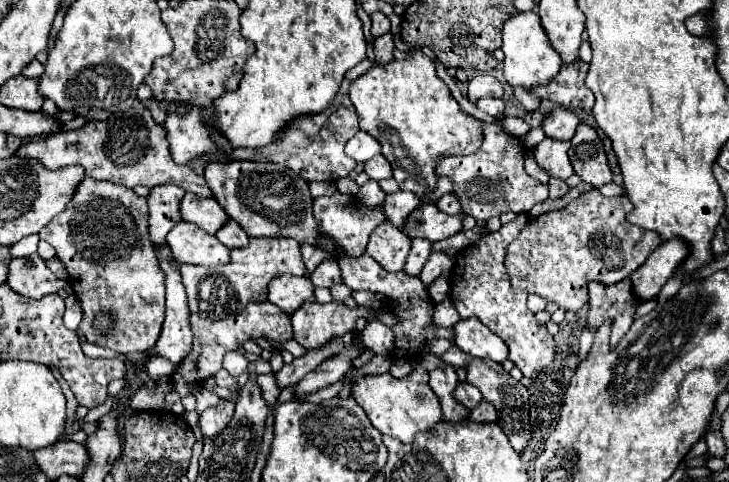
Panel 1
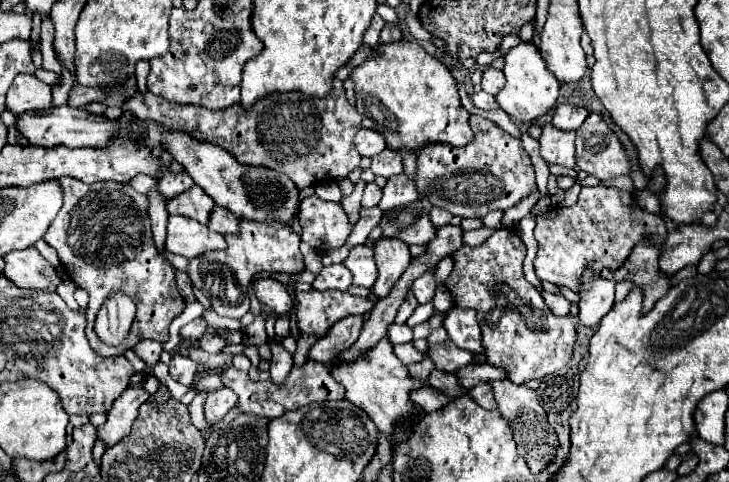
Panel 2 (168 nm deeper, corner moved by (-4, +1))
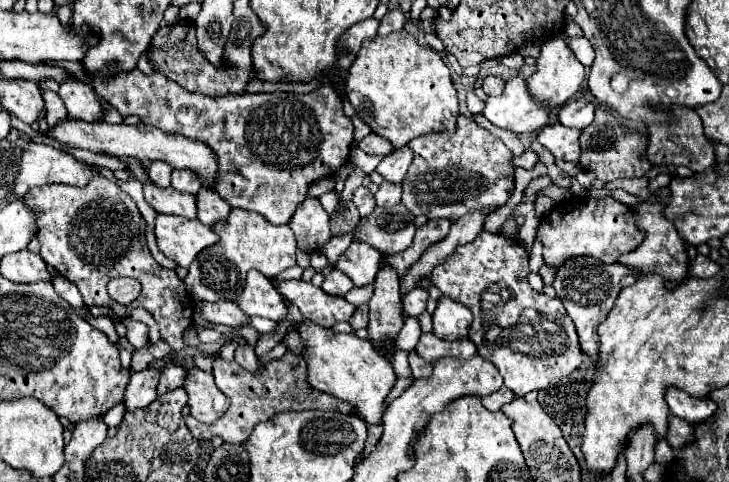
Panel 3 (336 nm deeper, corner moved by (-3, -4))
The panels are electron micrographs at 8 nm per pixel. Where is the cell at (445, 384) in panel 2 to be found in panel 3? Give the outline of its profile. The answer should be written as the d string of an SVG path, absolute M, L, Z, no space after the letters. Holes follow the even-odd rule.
M414 351L410 353L408 361L410 361L410 367L412 367L412 375L416 379L422 379L422 377L430 377L432 375L432 365L426 363L422 357L418 357Z

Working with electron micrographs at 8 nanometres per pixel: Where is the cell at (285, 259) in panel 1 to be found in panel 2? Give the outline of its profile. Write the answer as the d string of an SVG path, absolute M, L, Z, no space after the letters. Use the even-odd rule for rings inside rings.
M241 220L241 232L237 236L225 236L227 248L213 250L189 262L189 278L213 304L219 316L243 318L249 312L249 282L265 272L297 274L303 270L303 256L299 252L299 236L287 224L257 224L255 220Z

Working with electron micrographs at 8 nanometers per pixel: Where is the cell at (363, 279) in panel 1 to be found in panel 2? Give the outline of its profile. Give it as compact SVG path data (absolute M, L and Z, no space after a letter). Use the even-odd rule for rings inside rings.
M359 244L359 246L351 248L351 252L343 264L351 270L355 286L373 288L375 278L377 278L377 268L375 268L375 258L373 258L371 246Z

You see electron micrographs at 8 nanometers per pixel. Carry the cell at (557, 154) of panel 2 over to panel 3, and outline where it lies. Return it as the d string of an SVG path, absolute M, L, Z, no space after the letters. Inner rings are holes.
M552 123L546 125L540 133L538 133L538 141L556 157L556 159L564 159L564 161L572 161L576 163L580 157L580 147L578 147L578 137L580 131L578 129L568 129L560 123Z

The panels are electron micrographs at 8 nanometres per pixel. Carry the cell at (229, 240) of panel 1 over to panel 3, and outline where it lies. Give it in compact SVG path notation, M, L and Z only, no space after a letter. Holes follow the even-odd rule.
M200 189L196 197L198 197L198 219L204 225L214 227L216 223L222 223L228 219L232 207L216 191Z

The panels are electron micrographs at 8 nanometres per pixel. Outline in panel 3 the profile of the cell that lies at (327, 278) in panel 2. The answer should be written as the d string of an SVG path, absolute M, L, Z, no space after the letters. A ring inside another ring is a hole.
M338 269L328 273L322 283L322 291L326 291L328 295L338 295L338 297L344 297L352 287L354 287L352 279L348 279L348 275L340 273Z

